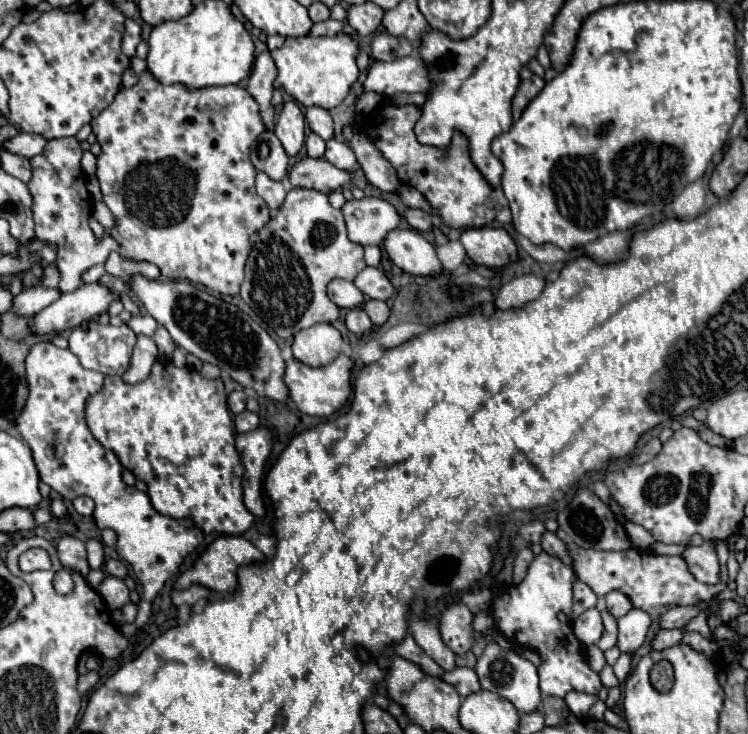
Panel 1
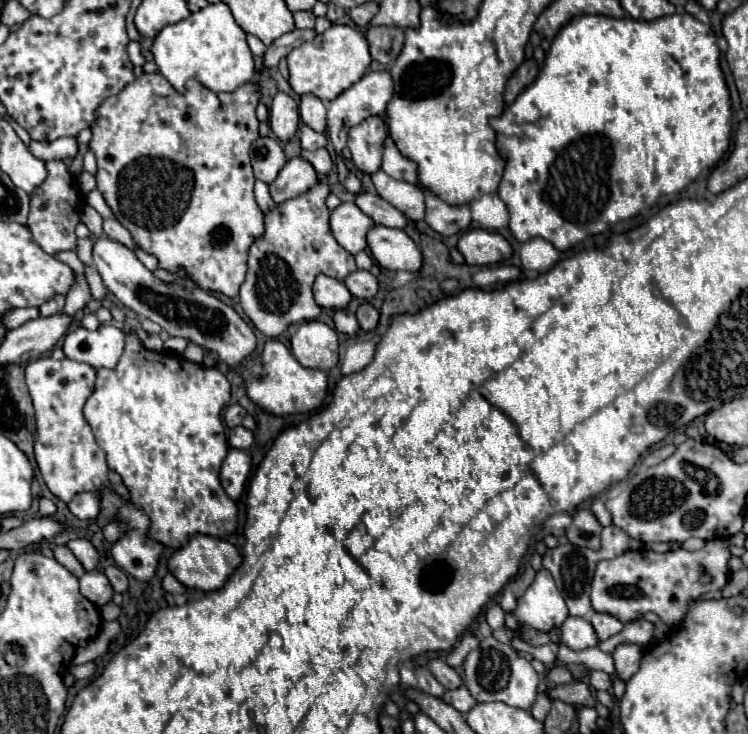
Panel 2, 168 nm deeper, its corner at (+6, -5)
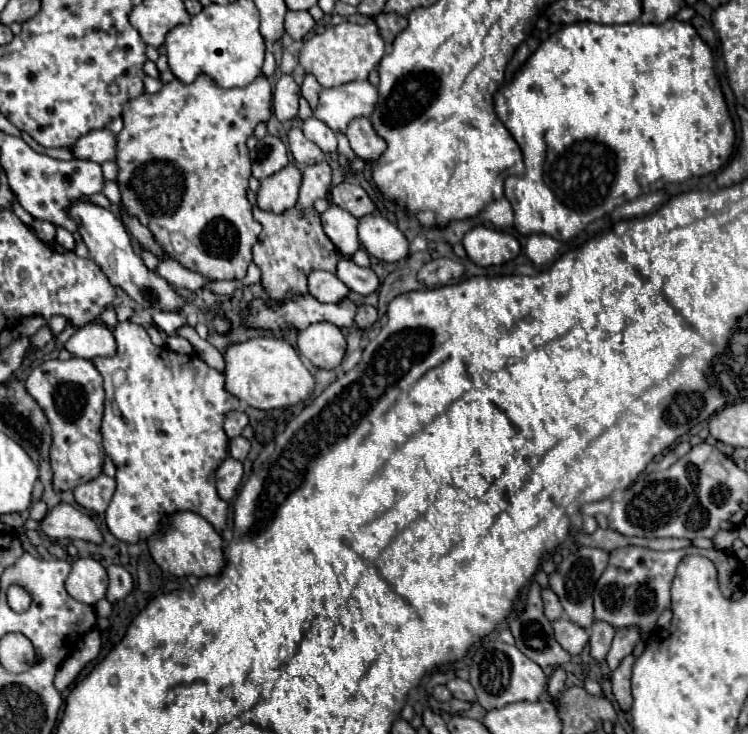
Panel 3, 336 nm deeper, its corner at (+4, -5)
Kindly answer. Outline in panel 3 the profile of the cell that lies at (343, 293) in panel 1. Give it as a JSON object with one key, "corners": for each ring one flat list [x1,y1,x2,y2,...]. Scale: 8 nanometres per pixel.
{"corners":[[311,270,307,276,309,294,319,302,339,302,349,294,349,288,331,272]]}

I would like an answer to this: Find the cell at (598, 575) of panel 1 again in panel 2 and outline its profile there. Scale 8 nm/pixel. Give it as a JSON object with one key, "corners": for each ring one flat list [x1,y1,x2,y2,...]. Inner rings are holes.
{"corners":[[721,538,708,540,702,549,695,552,687,552,683,548,665,554,657,554,649,548,629,550,613,560,601,560,591,582,591,604,597,612,613,614,615,618,621,618,621,622,631,622,641,618,645,612,655,612,667,626,675,628,685,620,691,604,701,594,717,592,725,586,729,576,727,560,731,558,729,540,725,542],[701,568,713,576,711,584,699,582]]}

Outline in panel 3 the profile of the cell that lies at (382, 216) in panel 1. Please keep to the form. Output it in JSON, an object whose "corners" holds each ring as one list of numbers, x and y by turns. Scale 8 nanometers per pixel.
{"corners":[[329,206,321,214,321,226,327,238,343,254,353,254,359,250,361,244,357,238,357,218,353,214,347,214,347,210,339,210,339,206]]}

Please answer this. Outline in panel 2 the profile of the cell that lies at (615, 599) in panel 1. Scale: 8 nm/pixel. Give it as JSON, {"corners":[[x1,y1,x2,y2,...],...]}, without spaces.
{"corners":[[593,612,591,624,593,624,599,640,605,640,613,634,619,634,625,628,625,624,619,618,615,618,611,614,603,614,603,612]]}

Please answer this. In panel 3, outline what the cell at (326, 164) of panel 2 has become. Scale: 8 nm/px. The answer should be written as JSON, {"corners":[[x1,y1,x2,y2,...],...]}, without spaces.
{"corners":[[291,128,287,132,287,140,289,140,289,150,299,168,309,166,311,162,321,162,325,158,325,154,319,150,319,146,315,146,311,140,307,140,303,136,301,128]]}

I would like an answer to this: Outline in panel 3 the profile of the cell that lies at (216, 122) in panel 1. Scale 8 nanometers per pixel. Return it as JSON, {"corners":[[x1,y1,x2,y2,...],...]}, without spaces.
{"corners":[[199,74,195,82,183,84,181,80,171,80,169,84,163,86,161,92,157,94,143,94,139,98,133,98,127,102,123,108,123,122,125,128,119,132,119,154,117,154,117,164,119,164,119,176,117,184,121,188,121,204,123,208,131,214,137,216,155,236,155,240,163,246,163,250,173,258,179,260,183,266,189,270,201,272,203,276,211,280,241,280,247,272,247,266,251,264,251,244,257,242,257,234,261,232,261,226,253,220,251,216,251,204,245,196,245,188,249,186,249,176,251,176,251,160,249,160,249,150,245,146,247,138,253,134,255,126,259,122,267,122,271,118,271,84,265,76,257,76,251,84,243,88,219,88,209,76]]}

